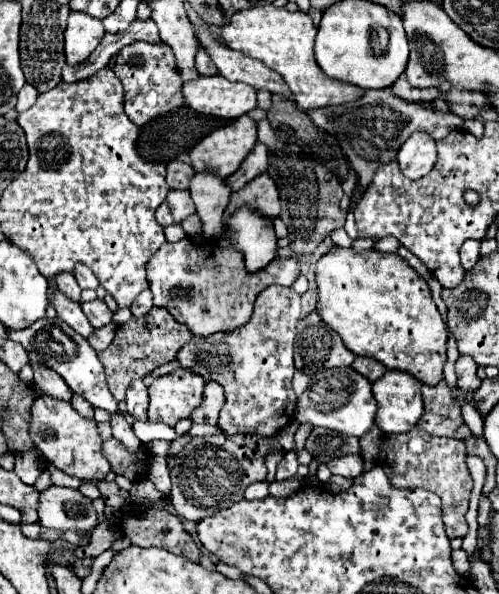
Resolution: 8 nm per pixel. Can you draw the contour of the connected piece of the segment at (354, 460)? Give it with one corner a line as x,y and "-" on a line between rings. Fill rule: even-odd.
345,455
345,457
333,459
331,463
327,463
327,467
331,469
333,475
355,479
363,473
363,459
361,455

